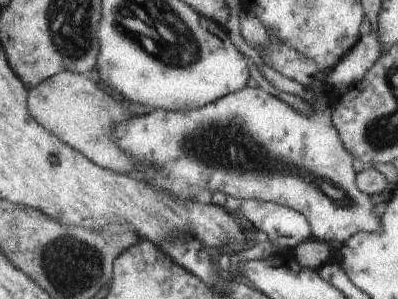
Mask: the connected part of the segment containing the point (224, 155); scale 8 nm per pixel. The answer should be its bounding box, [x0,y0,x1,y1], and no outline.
[111,84,381,244]

